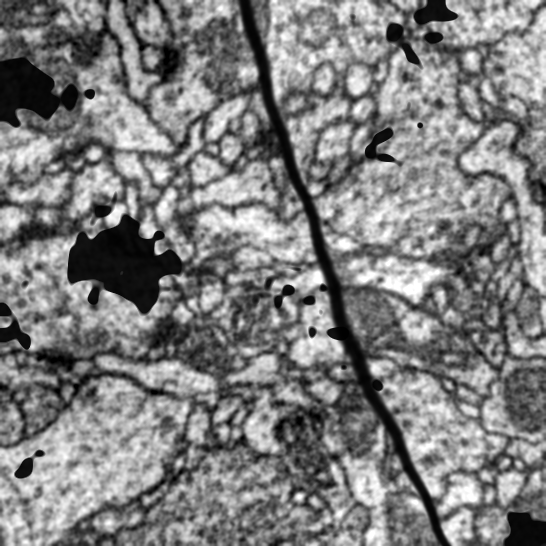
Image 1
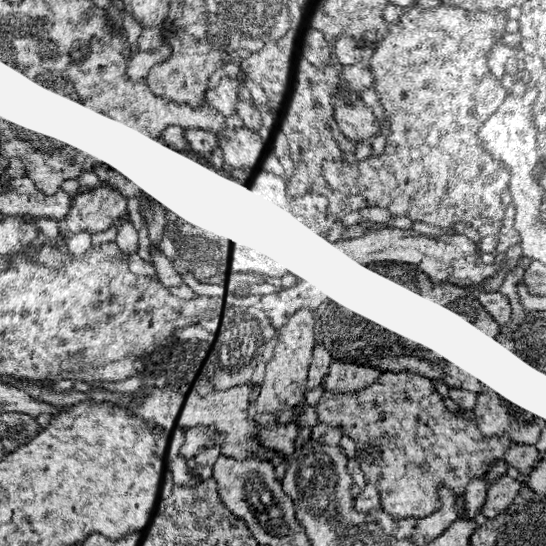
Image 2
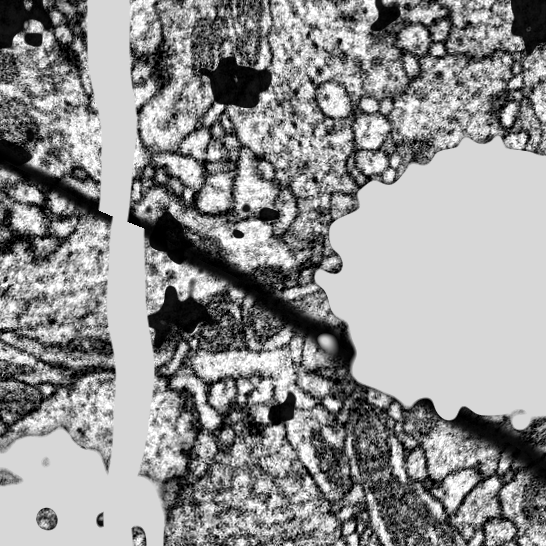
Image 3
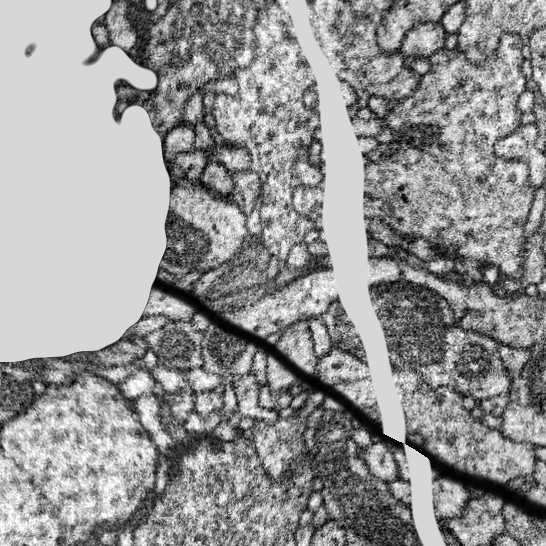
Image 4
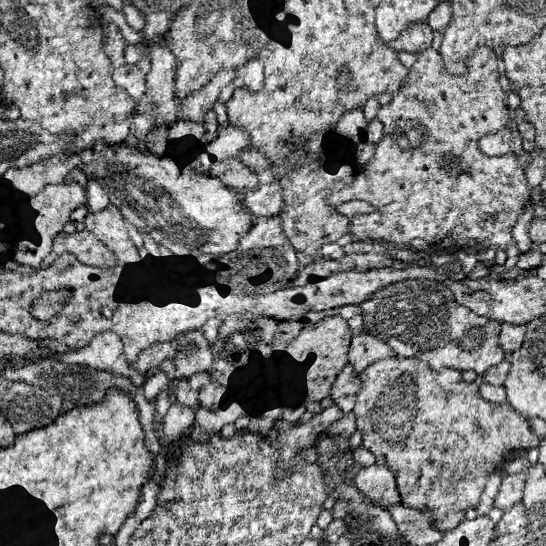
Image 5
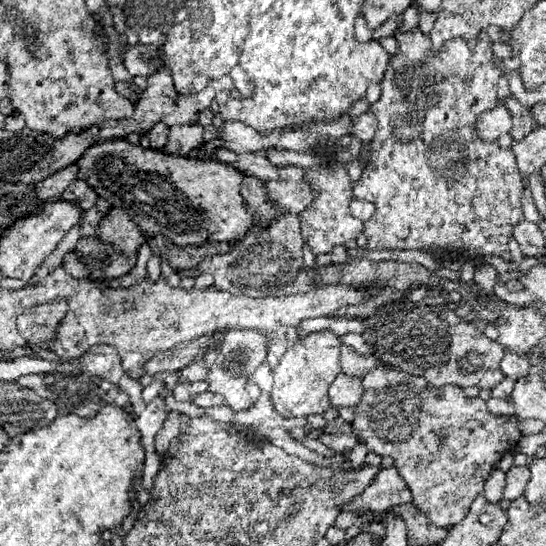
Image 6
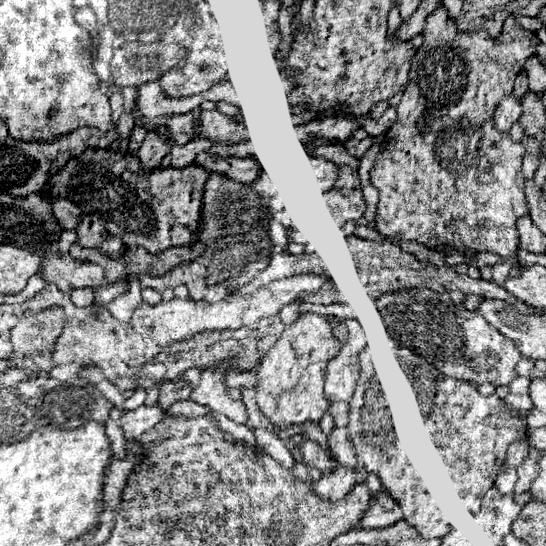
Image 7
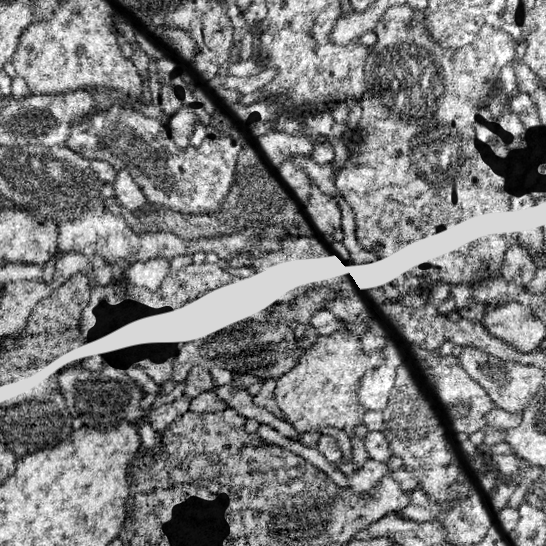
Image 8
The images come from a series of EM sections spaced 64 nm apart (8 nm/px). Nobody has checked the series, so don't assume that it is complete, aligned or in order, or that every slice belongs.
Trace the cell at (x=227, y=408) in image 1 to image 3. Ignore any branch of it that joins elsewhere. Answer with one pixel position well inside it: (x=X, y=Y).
(x=245, y=387)

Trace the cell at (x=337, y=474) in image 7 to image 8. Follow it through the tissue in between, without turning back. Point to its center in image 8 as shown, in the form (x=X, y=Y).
(x=369, y=475)

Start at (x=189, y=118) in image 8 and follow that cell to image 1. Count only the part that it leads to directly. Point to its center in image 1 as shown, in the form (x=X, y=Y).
(x=216, y=126)

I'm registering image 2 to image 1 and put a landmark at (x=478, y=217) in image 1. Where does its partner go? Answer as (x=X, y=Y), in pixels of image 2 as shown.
(x=482, y=196)

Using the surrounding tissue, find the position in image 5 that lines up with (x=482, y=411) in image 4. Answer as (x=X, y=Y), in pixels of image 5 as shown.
(x=482, y=381)

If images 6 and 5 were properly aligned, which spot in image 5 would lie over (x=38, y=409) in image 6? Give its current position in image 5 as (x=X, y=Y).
(x=45, y=405)

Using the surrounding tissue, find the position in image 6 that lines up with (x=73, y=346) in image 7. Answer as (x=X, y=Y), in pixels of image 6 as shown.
(x=81, y=337)

